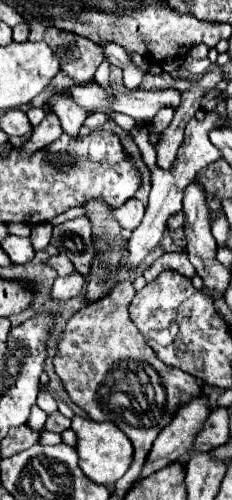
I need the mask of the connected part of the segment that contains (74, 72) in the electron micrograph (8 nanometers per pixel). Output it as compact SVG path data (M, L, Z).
M29 22L29 40L45 40L61 60L61 70L77 84L93 82L91 78L105 58L99 44L59 28L43 28L37 22Z

